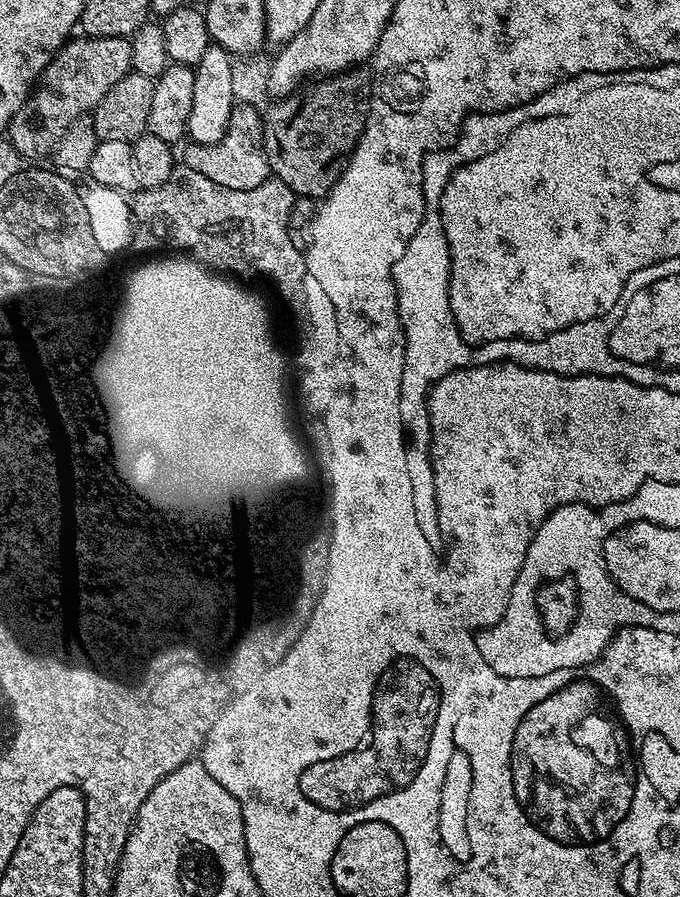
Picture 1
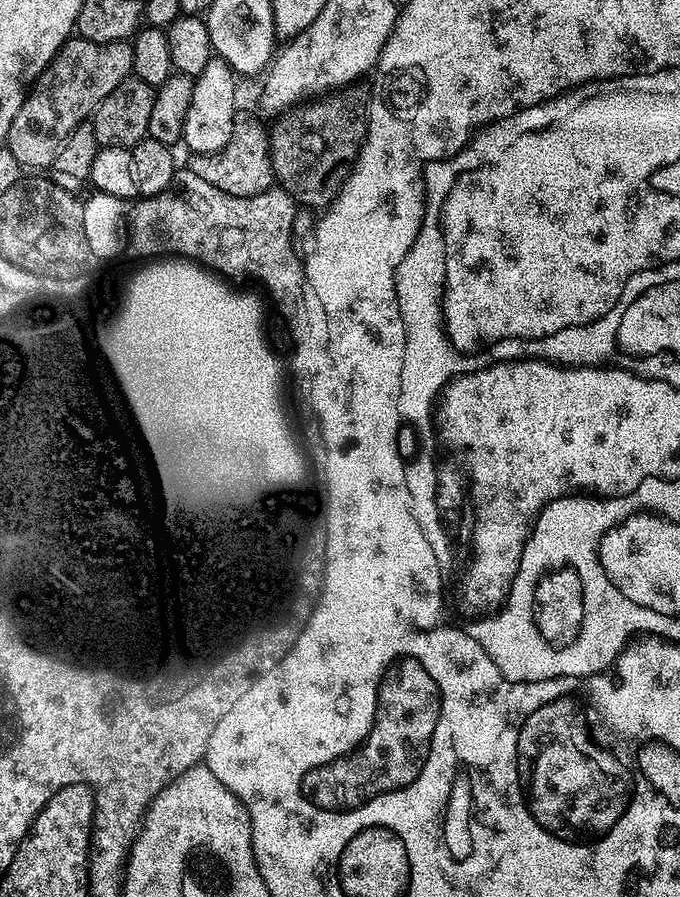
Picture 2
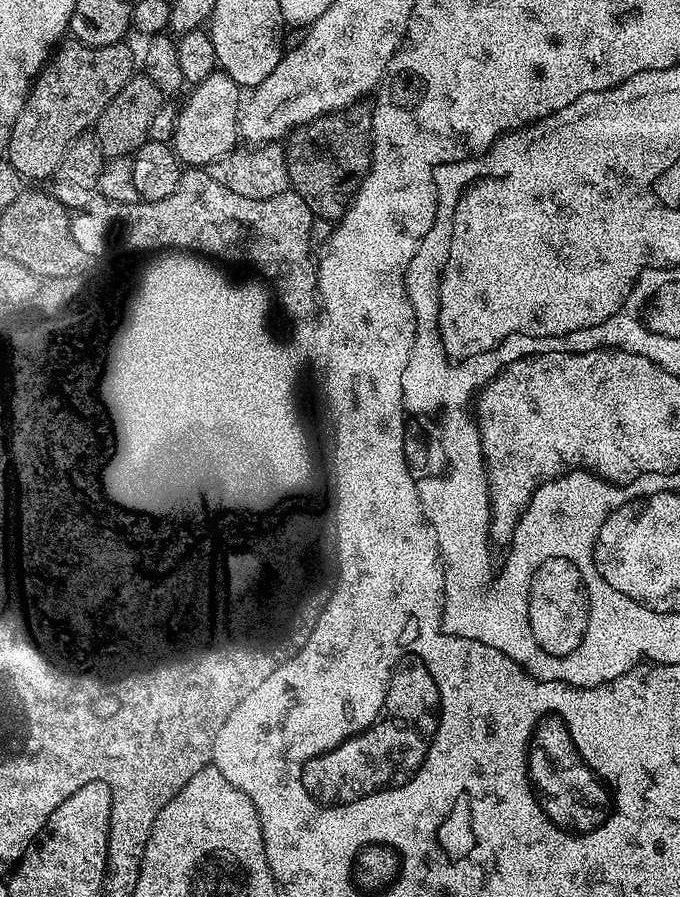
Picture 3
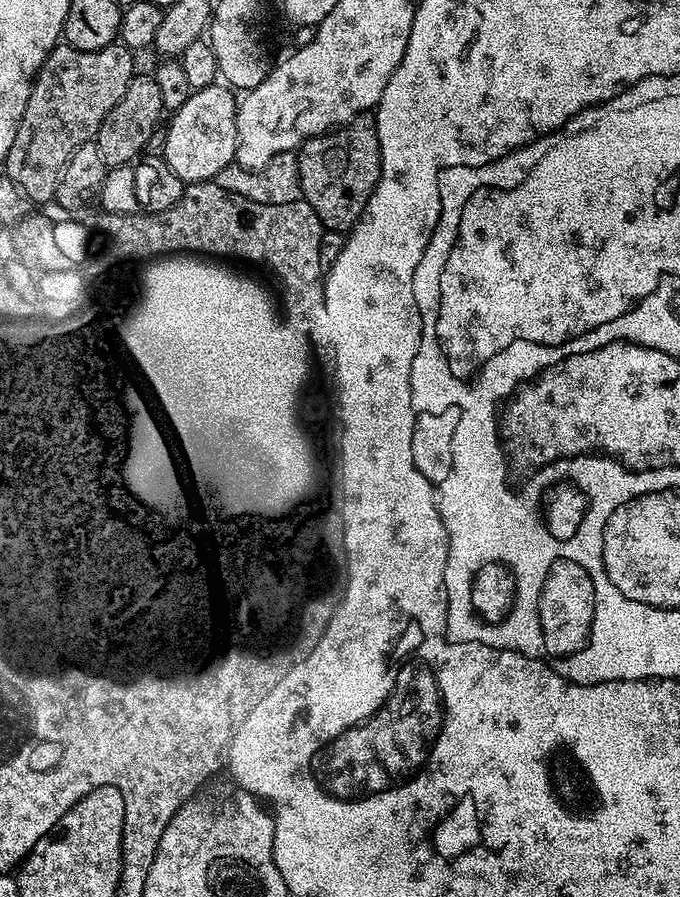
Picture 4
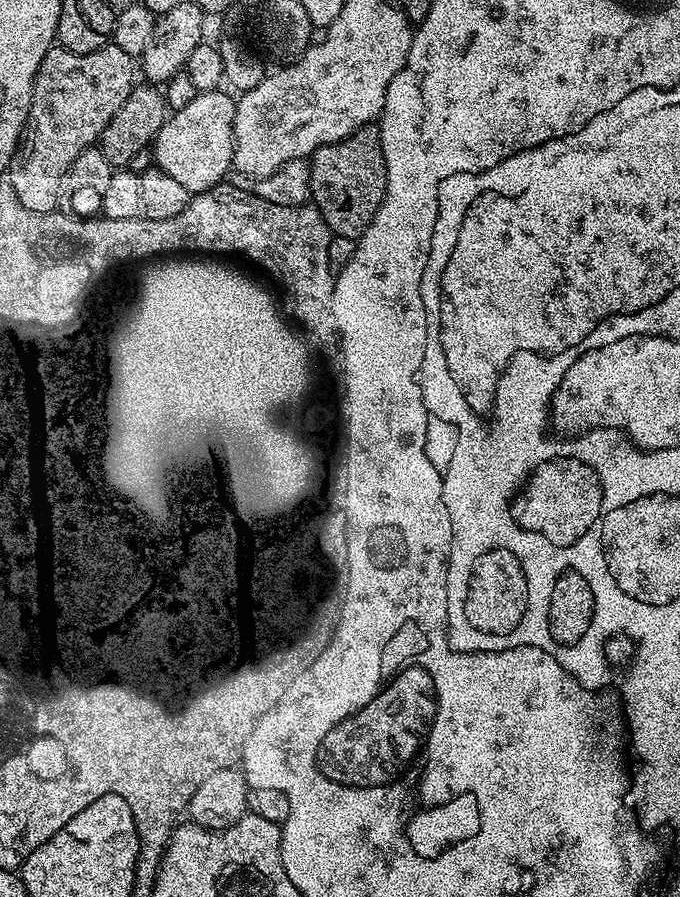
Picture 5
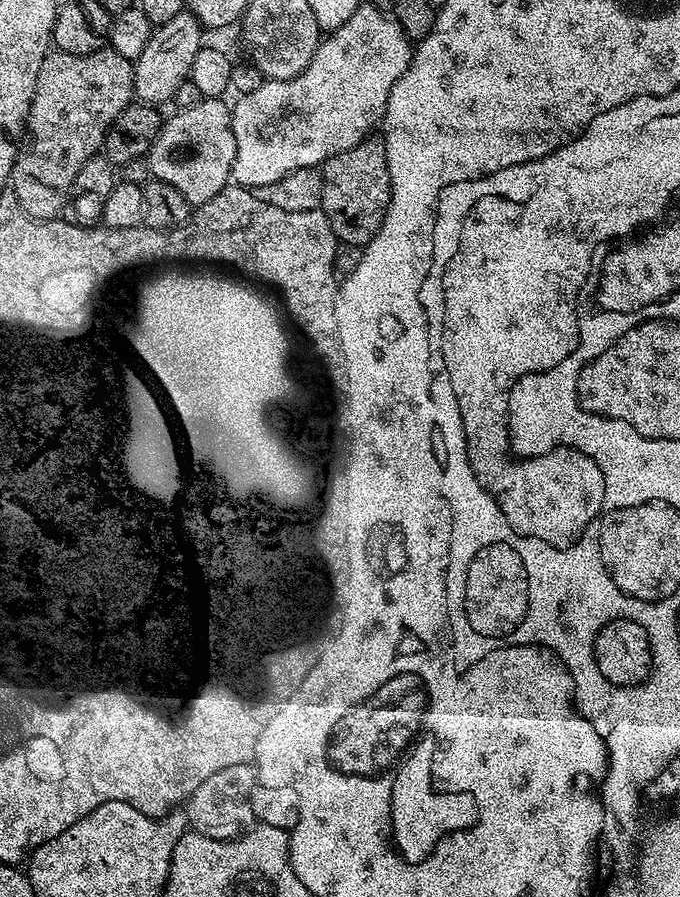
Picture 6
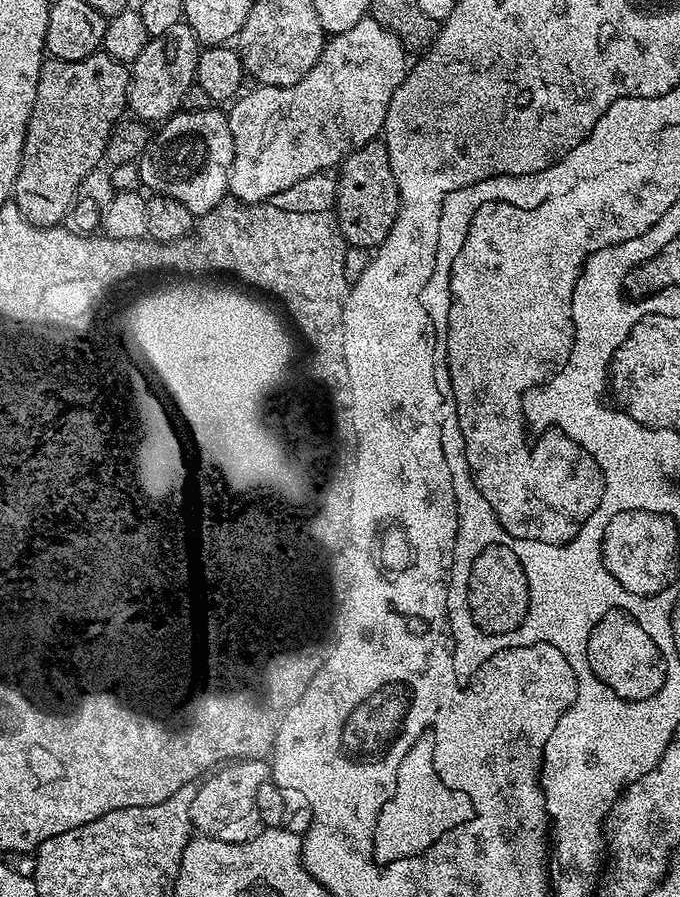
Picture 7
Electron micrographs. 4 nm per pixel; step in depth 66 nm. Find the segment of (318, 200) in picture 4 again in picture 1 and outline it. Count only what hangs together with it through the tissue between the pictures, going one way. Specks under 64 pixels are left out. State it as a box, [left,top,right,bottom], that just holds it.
[262,66,371,198]

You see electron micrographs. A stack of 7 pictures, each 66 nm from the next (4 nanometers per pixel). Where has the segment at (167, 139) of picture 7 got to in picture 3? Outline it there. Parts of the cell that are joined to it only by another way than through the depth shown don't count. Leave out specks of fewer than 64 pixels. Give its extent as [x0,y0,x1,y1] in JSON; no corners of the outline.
[170,70,242,169]

